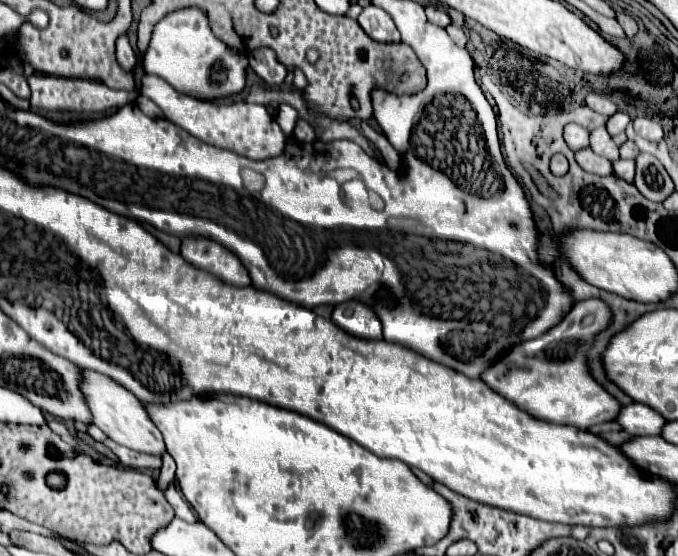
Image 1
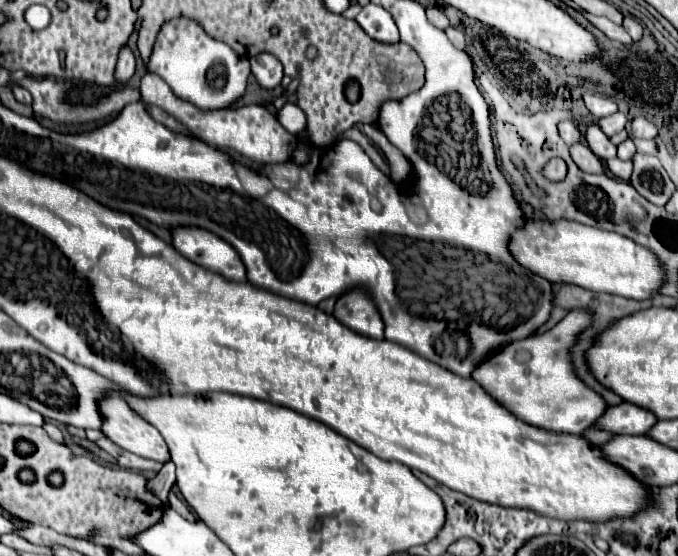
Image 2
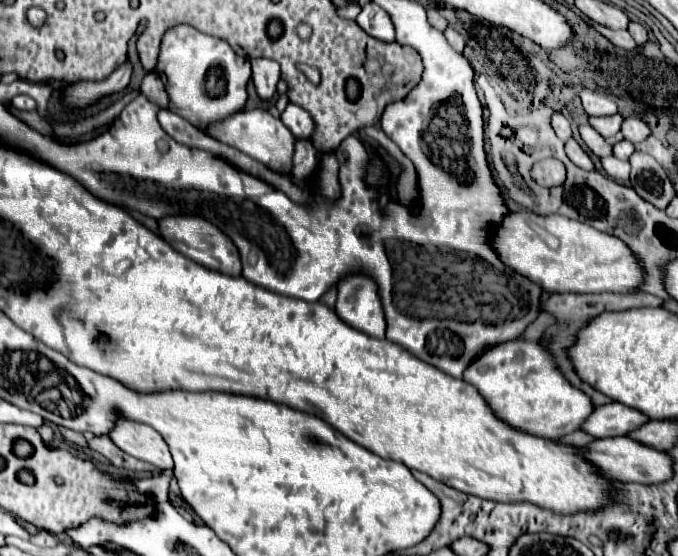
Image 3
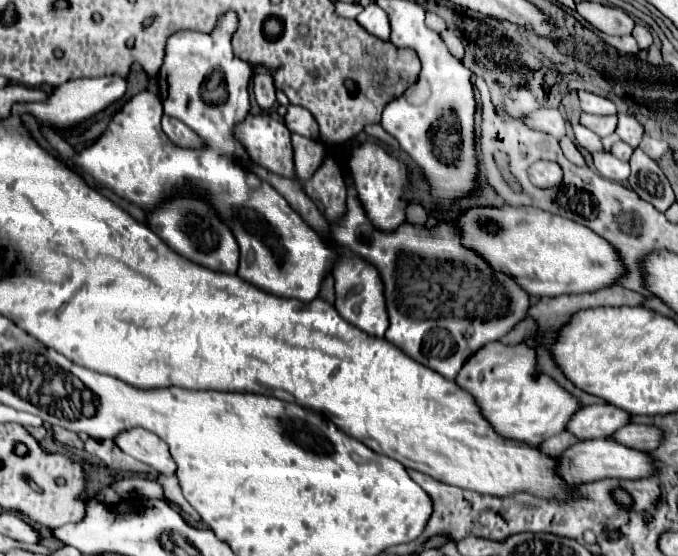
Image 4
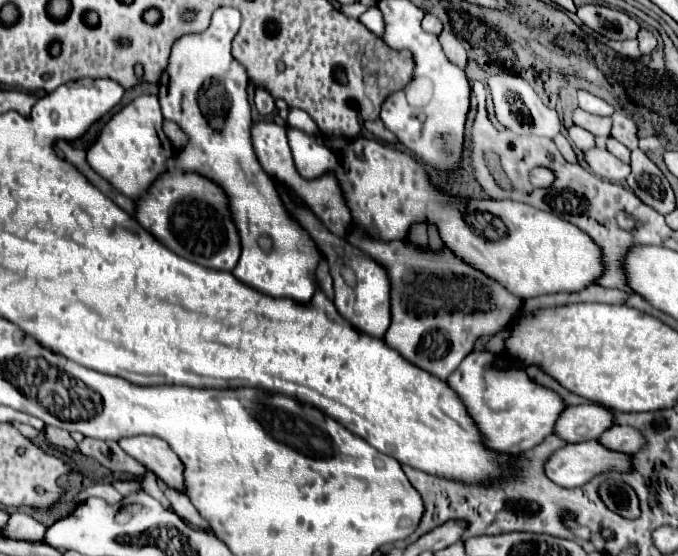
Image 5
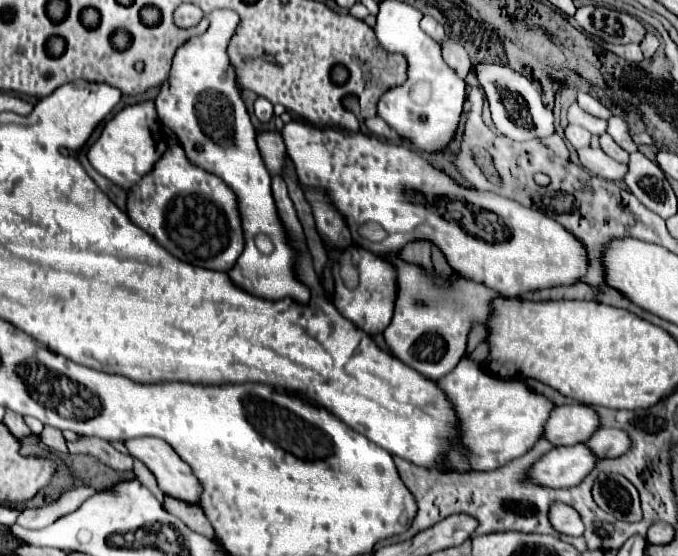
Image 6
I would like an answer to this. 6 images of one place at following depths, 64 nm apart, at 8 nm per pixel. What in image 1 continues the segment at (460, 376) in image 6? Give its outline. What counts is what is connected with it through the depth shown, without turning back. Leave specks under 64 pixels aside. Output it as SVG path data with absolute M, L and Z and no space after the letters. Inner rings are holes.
M582 300L580 304L574 304L570 314L550 332L536 340L518 344L506 358L488 368L482 374L482 380L492 384L496 392L504 394L504 398L512 400L516 406L520 404L522 410L532 412L534 418L546 422L570 424L582 430L602 422L612 422L620 414L622 404L594 380L588 368L588 348L610 322L612 312L608 312L604 300ZM588 314L594 316L594 322L584 326L582 318Z

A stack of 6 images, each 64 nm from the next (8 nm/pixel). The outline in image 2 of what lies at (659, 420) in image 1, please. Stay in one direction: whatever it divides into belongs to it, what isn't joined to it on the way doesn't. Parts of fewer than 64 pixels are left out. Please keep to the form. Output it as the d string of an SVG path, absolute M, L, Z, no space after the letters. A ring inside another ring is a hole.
M622 402L618 406L610 406L596 426L612 434L648 434L656 422L656 416L646 408Z

